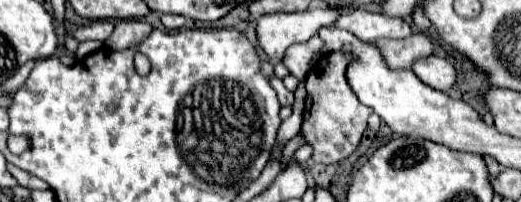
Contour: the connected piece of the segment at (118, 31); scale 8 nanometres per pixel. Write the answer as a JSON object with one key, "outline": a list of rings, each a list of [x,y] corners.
{"outline":[[[119,20],[105,46],[111,50],[135,48],[137,44],[141,44],[141,40],[145,40],[151,34],[151,30],[151,24],[143,20]]]}

